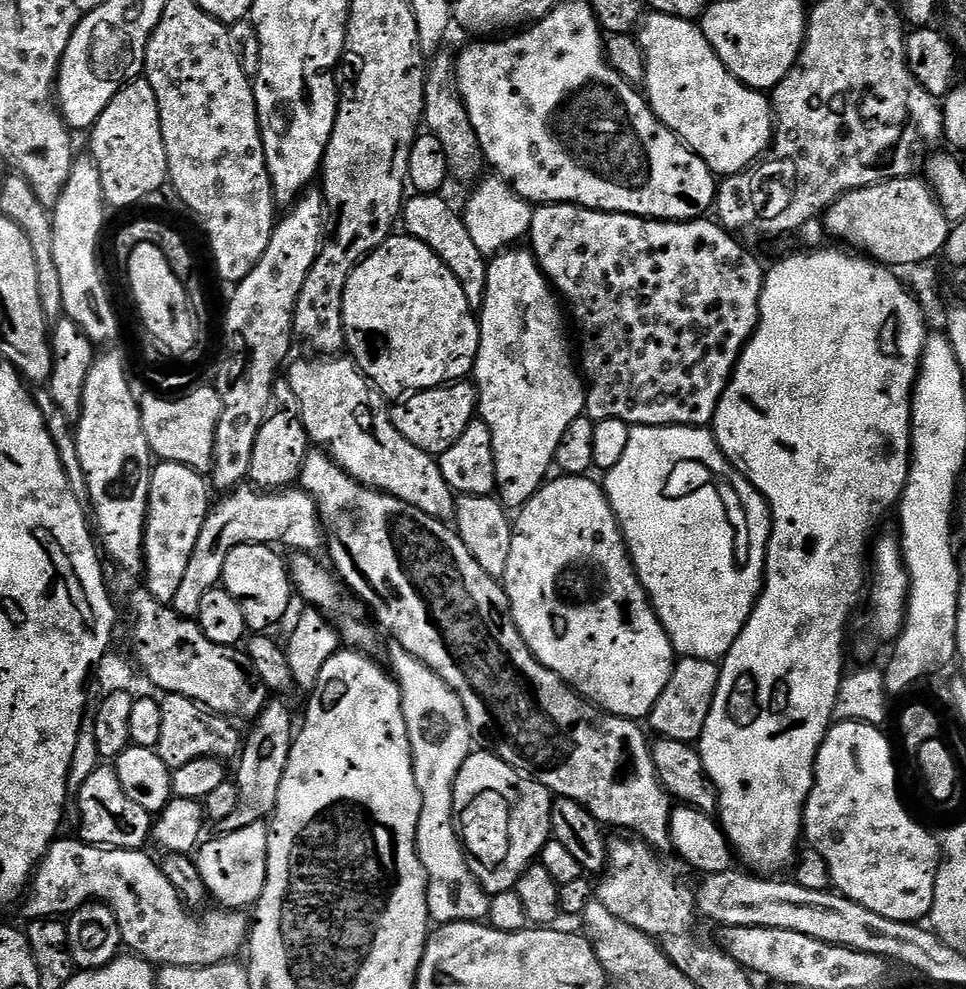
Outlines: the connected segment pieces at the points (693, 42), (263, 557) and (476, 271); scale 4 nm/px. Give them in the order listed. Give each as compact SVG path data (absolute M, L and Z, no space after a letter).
M652 12L643 17L638 39L644 49L647 68L642 88L653 114L692 151L697 152L717 177L733 176L736 172L751 169L772 147L774 117L771 99L763 91L746 87L737 76L730 74L705 38L703 28L691 19Z
M243 544L230 550L230 558L226 558L222 587L236 599L238 606L242 606L242 614L246 614L248 627L256 634L263 633L271 624L278 623L287 614L292 600L294 601L294 587L289 580L287 563L282 558L280 561L280 556L276 552L279 551L267 544Z
M412 194L405 199L402 209L402 228L407 235L416 240L424 240L438 258L458 278L462 286L462 294L466 294L466 302L474 310L478 310L484 304L486 298L486 282L488 281L489 261L474 246L470 238L470 230L466 230L464 217L459 211L456 212L443 200L440 194Z

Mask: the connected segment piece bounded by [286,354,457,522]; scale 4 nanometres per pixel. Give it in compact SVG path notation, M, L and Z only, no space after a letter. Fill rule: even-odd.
M347 355L313 356L316 356L313 360L289 363L286 368L286 379L290 390L294 390L294 398L298 398L309 441L327 452L337 466L363 487L402 498L435 520L455 521L457 493L442 478L439 459L418 450L414 442L406 442L394 430L390 404L384 393L370 383L355 360Z

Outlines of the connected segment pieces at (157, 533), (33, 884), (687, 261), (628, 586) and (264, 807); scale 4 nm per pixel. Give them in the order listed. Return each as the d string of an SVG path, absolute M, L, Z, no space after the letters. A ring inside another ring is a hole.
M167 462L157 463L153 467L150 494L148 495L148 519L144 522L144 567L142 572L143 575L148 575L148 581L146 581L148 593L158 602L171 605L174 594L178 594L178 586L186 574L186 566L190 566L190 554L194 554L198 534L202 534L202 526L210 511L208 492L210 493L209 481L192 468Z
M57 838L52 841L52 845L48 847L48 852L40 863L37 864L35 872L32 874L32 879L26 889L26 895L23 897L22 905L24 904L25 917L28 920L47 920L49 918L64 918L67 917L76 908L80 908L83 904L91 904L99 902L107 904L108 908L118 918L120 923L120 933L124 939L123 947L129 953L141 956L143 960L147 960L153 966L167 966L170 968L205 968L206 966L214 966L215 964L223 964L231 961L242 949L247 945L250 939L250 920L248 920L243 911L240 910L215 910L216 912L208 912L199 920L196 917L197 913L189 909L188 905L184 903L184 899L178 894L178 890L174 890L174 886L170 886L170 878L166 878L163 867L159 863L156 864L147 856L147 851L133 850L130 848L106 848L98 844L86 844L79 838L73 840L63 840Z
M546 204L537 207L532 214L532 230L530 233L530 251L540 264L540 269L544 275L548 277L553 289L561 297L568 299L568 304L572 307L572 316L576 319L576 324L580 327L580 352L578 348L578 360L582 365L582 376L586 381L586 415L593 422L597 420L605 420L606 418L618 418L622 422L626 422L629 426L639 426L642 428L708 428L715 421L716 407L722 398L722 394L726 390L728 381L732 379L732 371L736 369L736 364L740 361L740 352L748 341L752 339L756 333L756 327L760 321L760 299L762 298L762 290L764 289L765 269L760 269L760 264L739 244L737 237L729 232L727 228L719 223L711 224L708 218L699 220L681 220L673 222L670 220L649 220L647 216L628 216L624 212L600 212L596 208L581 208L578 204Z
M557 475L549 479L543 488L540 488L525 502L523 508L519 509L514 520L514 531L510 542L510 559L506 562L506 574L502 578L504 592L508 596L508 606L512 610L512 621L518 626L526 646L554 674L558 674L568 685L575 688L586 700L591 700L597 708L615 716L624 716L627 720L643 721L652 712L654 702L658 702L658 694L666 690L666 682L670 682L672 667L677 662L678 653L673 650L670 638L658 618L658 614L652 609L648 601L646 590L638 578L636 568L632 564L632 556L624 541L624 535L620 524L616 521L614 510L608 501L608 495L604 493L603 487L596 484L587 475L565 476Z
M269 699L268 704L260 711L256 717L252 728L242 740L242 747L238 753L238 761L236 772L240 776L244 776L240 784L240 801L238 806L234 806L234 811L230 814L230 818L219 821L218 828L221 833L233 832L234 830L242 830L242 826L254 826L255 824L263 824L276 811L276 803L278 802L278 790L282 786L282 774L286 774L286 762L290 758L290 750L292 749L292 741L294 739L294 724L292 728L292 712L283 704L283 699Z

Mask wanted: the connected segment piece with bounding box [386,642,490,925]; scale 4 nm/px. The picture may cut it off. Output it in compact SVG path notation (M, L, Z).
M389 643L387 654L392 662L391 671L400 685L400 705L412 747L414 778L422 794L416 849L428 875L428 915L437 925L487 921L490 896L470 870L452 811L458 770L462 770L474 748L472 728L468 725L462 698L458 698L430 666L414 658L414 654L402 645Z

